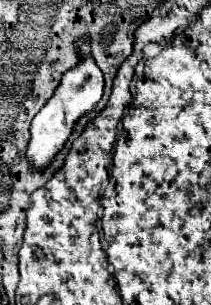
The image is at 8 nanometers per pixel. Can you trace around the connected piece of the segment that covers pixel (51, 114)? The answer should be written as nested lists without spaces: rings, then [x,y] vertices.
[[[78,43],[78,45],[80,45],[80,53],[84,57],[82,63],[62,75],[60,85],[56,87],[54,95],[48,99],[48,103],[32,119],[32,125],[30,125],[32,137],[30,137],[30,143],[28,143],[28,149],[26,149],[26,159],[28,159],[30,167],[36,169],[36,171],[44,171],[54,161],[58,151],[68,141],[78,119],[82,115],[90,113],[104,95],[104,75],[100,71],[100,67],[94,63],[94,59],[90,57],[88,43]]]

